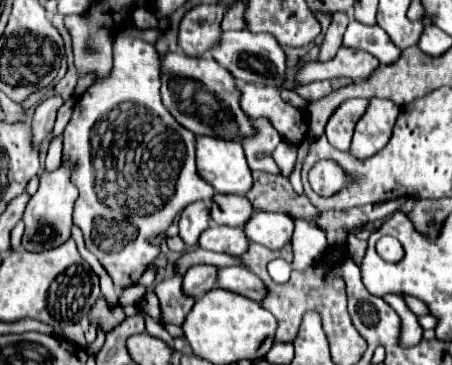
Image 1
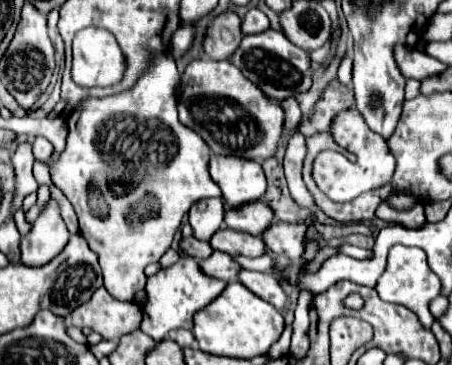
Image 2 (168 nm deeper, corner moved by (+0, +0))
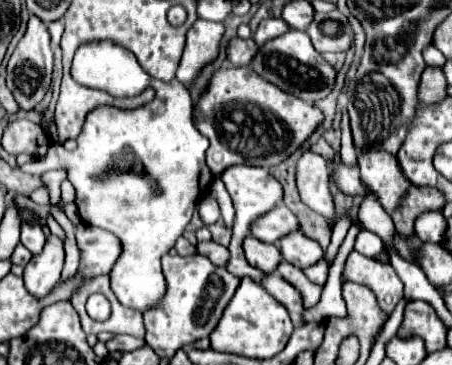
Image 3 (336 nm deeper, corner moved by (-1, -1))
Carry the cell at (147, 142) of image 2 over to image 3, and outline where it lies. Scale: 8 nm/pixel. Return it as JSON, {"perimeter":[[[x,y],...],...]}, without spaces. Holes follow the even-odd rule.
{"perimeter":[[[171,80],[171,84],[159,82],[153,102],[137,108],[135,112],[123,112],[119,108],[95,108],[95,112],[87,114],[77,144],[79,146],[75,152],[66,152],[59,144],[53,143],[45,158],[26,163],[20,169],[31,171],[30,174],[34,175],[33,191],[42,186],[41,176],[51,168],[67,170],[69,182],[77,190],[75,204],[81,220],[85,224],[105,228],[123,240],[123,256],[109,274],[117,300],[123,306],[139,312],[155,308],[167,292],[167,282],[161,270],[161,256],[175,246],[177,238],[191,220],[197,198],[205,194],[207,184],[213,180],[211,170],[205,164],[205,150],[209,148],[209,140],[195,128],[189,90],[183,84],[177,84],[177,80]]]}

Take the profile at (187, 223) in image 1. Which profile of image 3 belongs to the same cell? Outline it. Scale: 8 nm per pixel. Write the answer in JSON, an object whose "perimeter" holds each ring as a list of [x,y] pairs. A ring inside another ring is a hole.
{"perimeter":[[[205,196],[205,198],[201,198],[201,200],[199,200],[199,214],[201,214],[201,220],[203,220],[207,226],[209,226],[209,224],[213,224],[213,222],[217,222],[221,217],[217,200],[207,198],[207,196]]]}

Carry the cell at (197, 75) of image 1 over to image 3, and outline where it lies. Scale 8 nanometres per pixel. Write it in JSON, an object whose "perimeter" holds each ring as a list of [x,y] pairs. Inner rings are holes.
{"perimeter":[[[221,68],[213,74],[209,90],[195,106],[195,124],[211,142],[207,150],[207,166],[221,176],[235,164],[273,166],[291,156],[325,120],[323,112],[269,84],[253,68]]]}

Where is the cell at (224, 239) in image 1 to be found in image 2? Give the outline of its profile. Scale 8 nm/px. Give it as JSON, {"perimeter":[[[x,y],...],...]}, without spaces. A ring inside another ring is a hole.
{"perimeter":[[[218,229],[212,237],[210,237],[210,247],[214,251],[222,251],[228,253],[232,257],[236,255],[244,255],[244,257],[260,257],[266,253],[266,247],[262,245],[262,237],[260,235],[250,235],[250,233],[242,233],[242,231],[232,231],[232,229]]]}

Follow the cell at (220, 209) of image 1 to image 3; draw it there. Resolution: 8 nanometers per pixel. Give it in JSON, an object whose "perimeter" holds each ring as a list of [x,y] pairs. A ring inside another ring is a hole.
{"perimeter":[[[281,204],[279,208],[271,210],[263,220],[257,220],[255,228],[251,228],[251,234],[255,238],[259,238],[261,242],[277,244],[283,236],[287,236],[289,232],[295,232],[295,230],[299,230],[297,216]]]}

